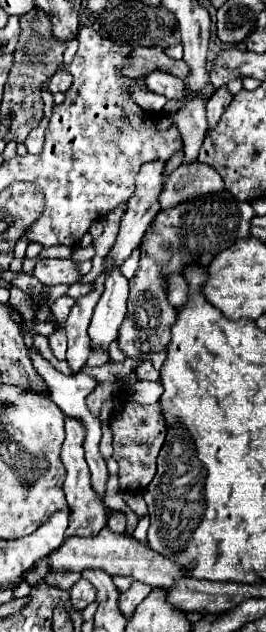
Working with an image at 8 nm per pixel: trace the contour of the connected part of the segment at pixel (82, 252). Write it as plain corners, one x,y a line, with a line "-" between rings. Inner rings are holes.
89,245
89,247
73,247
73,253
71,253
71,261
75,263
81,263
81,261
87,261
87,259
93,259
95,255
95,247

